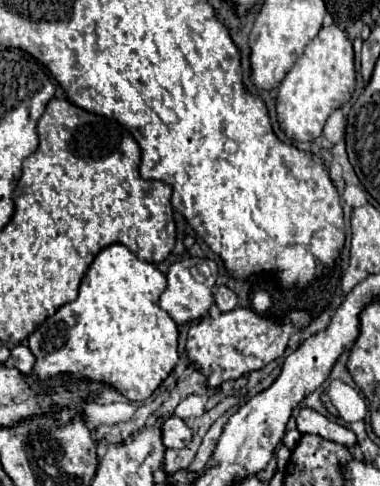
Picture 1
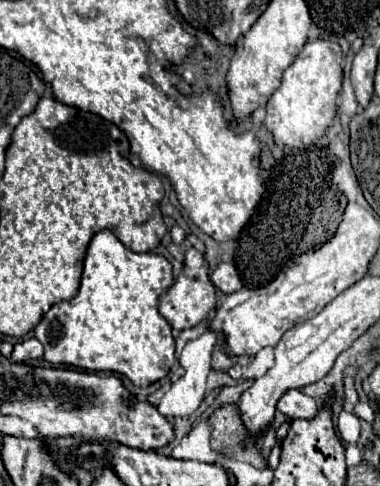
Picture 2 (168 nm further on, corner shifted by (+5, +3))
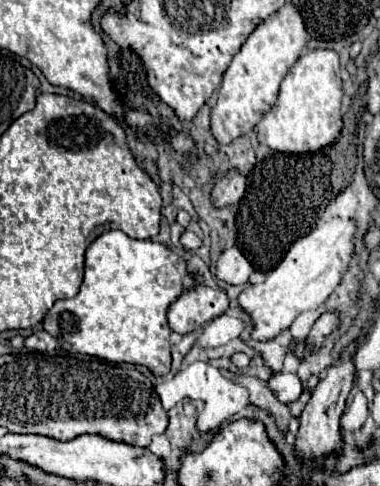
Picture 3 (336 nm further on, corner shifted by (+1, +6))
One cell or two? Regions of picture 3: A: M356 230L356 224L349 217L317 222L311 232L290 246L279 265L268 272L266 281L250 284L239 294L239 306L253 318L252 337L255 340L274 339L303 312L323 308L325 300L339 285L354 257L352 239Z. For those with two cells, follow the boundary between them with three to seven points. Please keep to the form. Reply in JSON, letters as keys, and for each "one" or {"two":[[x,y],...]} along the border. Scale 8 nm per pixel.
{"A":"one"}

